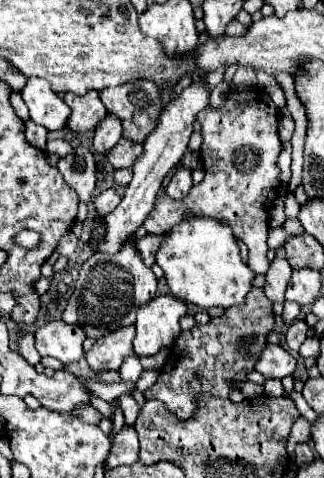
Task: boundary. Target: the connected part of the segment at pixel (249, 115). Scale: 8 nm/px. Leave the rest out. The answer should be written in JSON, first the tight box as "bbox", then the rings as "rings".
{"bbox":[143,90,279,274],"rings":[[[231,90],[221,108],[207,106],[197,114],[197,120],[201,122],[203,136],[201,162],[205,178],[201,184],[193,186],[183,200],[173,200],[161,192],[155,200],[155,208],[143,222],[143,228],[147,234],[165,234],[189,212],[219,218],[231,226],[237,240],[247,244],[249,268],[255,274],[265,274],[269,270],[267,216],[279,196],[279,112],[269,98],[253,96],[253,90]]]}

